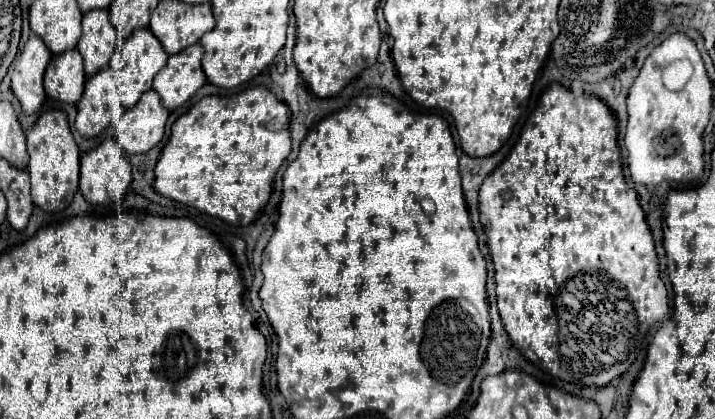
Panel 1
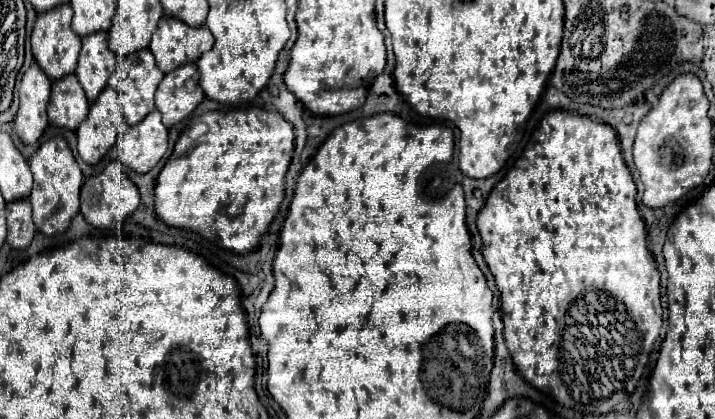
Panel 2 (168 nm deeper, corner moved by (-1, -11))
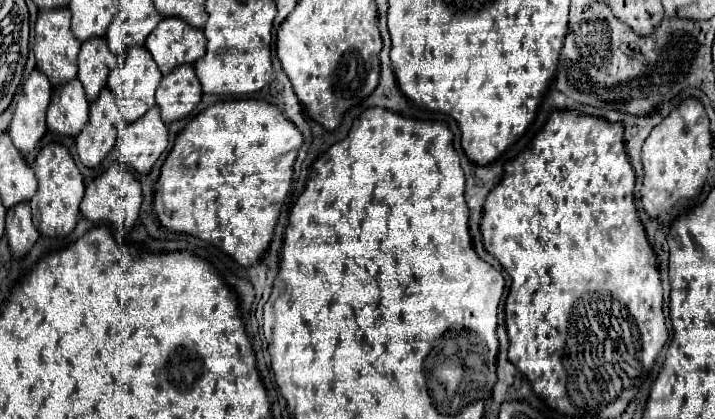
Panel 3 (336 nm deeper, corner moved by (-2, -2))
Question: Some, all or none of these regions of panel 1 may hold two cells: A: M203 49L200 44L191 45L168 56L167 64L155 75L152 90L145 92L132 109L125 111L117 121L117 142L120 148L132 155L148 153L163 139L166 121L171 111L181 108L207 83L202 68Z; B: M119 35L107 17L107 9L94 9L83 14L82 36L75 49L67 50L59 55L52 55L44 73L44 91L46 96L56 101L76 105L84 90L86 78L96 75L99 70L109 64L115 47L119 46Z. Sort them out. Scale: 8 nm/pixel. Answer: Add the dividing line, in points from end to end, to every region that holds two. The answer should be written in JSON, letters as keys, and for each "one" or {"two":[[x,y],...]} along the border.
{"A":{"two":[[152,90],[158,94],[161,103],[169,112]]},"B":{"two":[[76,47],[82,57],[86,77]]}}

